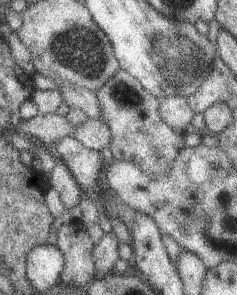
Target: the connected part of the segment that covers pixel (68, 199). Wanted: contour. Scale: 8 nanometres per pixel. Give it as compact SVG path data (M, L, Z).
M52 153L52 161L54 161L54 167L50 171L48 187L54 187L58 191L58 195L60 195L60 201L64 203L64 209L70 209L70 207L80 203L82 189L80 189L80 185L76 183L76 179L72 177L72 173L68 171L66 163L60 157L56 157Z

